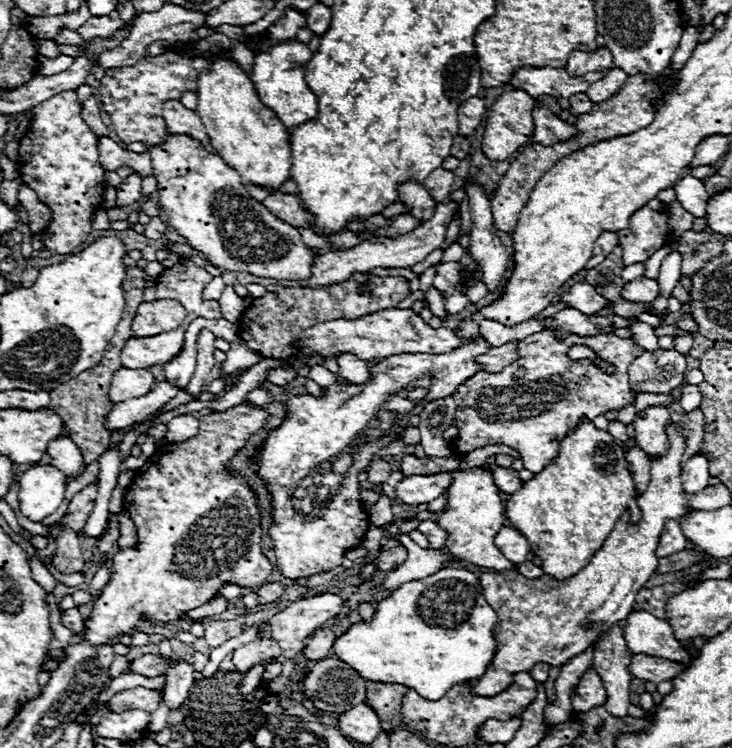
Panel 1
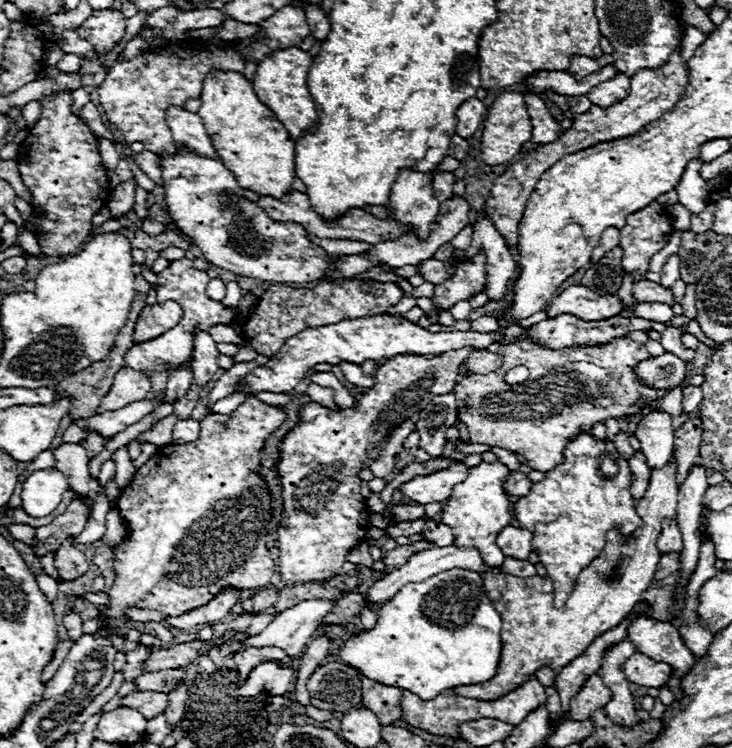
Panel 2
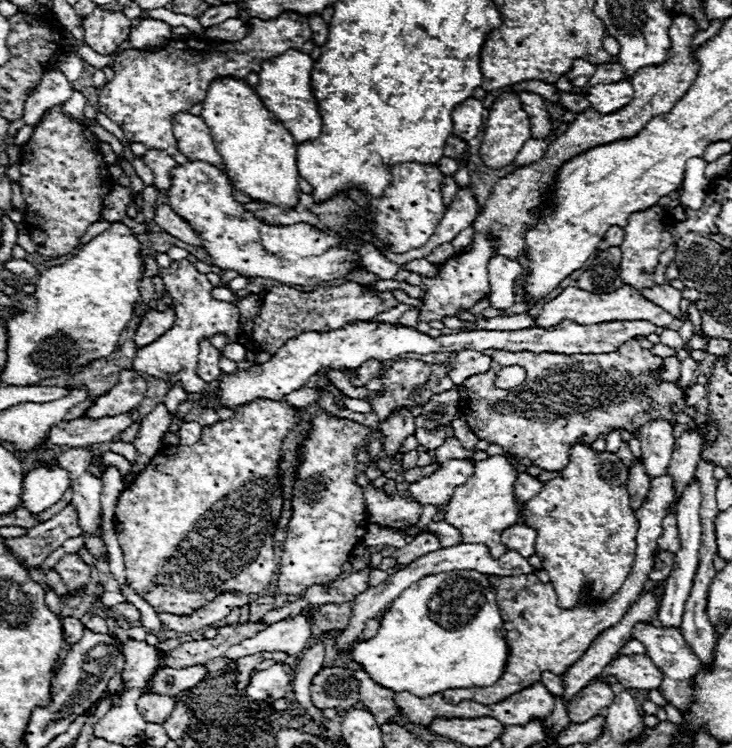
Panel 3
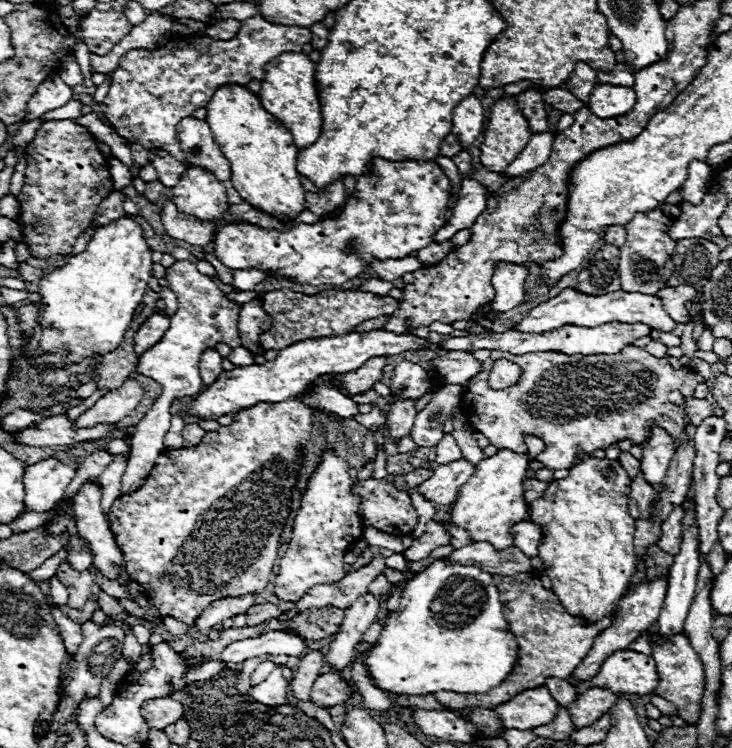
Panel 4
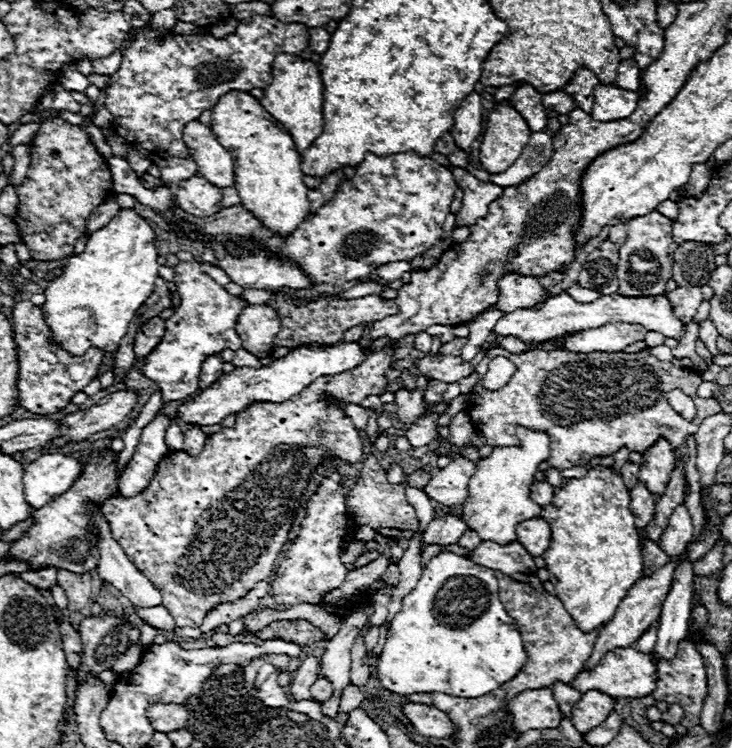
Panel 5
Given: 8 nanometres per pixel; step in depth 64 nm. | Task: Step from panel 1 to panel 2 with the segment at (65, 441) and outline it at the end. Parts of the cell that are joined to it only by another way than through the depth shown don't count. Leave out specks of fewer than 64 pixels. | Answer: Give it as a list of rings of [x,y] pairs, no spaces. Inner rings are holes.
[[[62,442],[58,448],[54,448],[54,468],[62,470],[70,482],[70,486],[78,492],[78,496],[90,496],[94,504],[94,496],[100,490],[98,480],[92,480],[88,474],[88,458],[86,450],[78,444],[66,444]]]

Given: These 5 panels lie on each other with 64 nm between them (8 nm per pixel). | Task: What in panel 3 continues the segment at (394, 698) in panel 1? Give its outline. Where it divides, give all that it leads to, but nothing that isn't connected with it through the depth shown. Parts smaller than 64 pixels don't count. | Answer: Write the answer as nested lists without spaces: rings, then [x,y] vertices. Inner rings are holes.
[[[356,670],[354,676],[360,682],[360,702],[374,714],[376,722],[382,726],[390,722],[394,714],[398,714],[398,706],[394,702],[396,692],[384,686],[378,686],[364,670]]]

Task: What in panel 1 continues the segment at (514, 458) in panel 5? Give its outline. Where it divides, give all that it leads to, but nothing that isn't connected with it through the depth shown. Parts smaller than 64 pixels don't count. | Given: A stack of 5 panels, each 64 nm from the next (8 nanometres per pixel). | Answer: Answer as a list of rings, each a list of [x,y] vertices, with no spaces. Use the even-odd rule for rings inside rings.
[[[472,468],[472,470],[452,472],[448,504],[444,512],[440,512],[440,518],[436,520],[436,524],[448,532],[448,540],[444,548],[450,550],[450,554],[456,556],[458,560],[474,566],[518,572],[516,566],[510,564],[510,560],[504,558],[500,550],[494,546],[494,536],[502,526],[506,526],[506,516],[504,516],[500,490],[496,488],[490,470],[484,472],[482,468]]]

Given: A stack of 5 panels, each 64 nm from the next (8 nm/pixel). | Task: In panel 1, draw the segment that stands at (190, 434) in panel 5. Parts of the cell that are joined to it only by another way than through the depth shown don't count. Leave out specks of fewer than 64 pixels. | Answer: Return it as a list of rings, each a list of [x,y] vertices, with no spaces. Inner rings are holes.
[[[184,414],[184,416],[178,416],[168,422],[166,440],[168,442],[184,442],[196,434],[198,434],[198,420],[190,414]]]

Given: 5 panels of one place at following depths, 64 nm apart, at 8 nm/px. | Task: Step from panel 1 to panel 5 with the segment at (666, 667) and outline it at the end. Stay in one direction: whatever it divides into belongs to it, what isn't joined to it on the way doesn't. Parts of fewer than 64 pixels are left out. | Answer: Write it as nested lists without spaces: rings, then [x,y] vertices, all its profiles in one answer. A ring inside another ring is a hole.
[[[618,648],[618,650],[608,652],[592,672],[578,674],[578,678],[574,678],[574,682],[570,682],[570,686],[580,690],[582,694],[588,690],[600,690],[614,698],[624,698],[624,696],[642,698],[642,696],[648,696],[654,692],[654,688],[656,688],[654,674],[656,674],[656,666],[648,654],[642,654],[634,648]]]

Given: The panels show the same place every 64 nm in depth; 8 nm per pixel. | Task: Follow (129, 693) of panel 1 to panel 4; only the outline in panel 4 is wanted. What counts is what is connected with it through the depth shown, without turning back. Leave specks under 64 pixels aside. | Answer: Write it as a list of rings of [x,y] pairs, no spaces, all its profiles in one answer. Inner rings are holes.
[[[152,698],[150,702],[142,704],[142,716],[152,728],[158,730],[164,730],[168,724],[176,722],[182,714],[182,704],[172,698]]]

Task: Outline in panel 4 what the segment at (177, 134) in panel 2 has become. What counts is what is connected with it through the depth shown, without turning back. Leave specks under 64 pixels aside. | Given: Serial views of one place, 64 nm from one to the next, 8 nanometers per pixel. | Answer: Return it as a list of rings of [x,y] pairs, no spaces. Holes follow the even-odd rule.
[[[182,118],[178,124],[178,142],[190,164],[212,170],[220,180],[230,180],[230,162],[222,156],[212,138],[210,126],[198,118]]]

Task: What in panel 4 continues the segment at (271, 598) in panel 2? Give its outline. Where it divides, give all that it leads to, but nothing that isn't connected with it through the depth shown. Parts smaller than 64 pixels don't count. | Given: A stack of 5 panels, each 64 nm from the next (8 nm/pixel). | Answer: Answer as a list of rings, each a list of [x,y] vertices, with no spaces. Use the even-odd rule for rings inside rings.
[[[264,602],[264,604],[254,604],[252,608],[248,608],[248,626],[256,626],[256,624],[262,624],[270,618],[276,618],[280,612],[278,612],[278,606],[270,604],[270,602]]]

